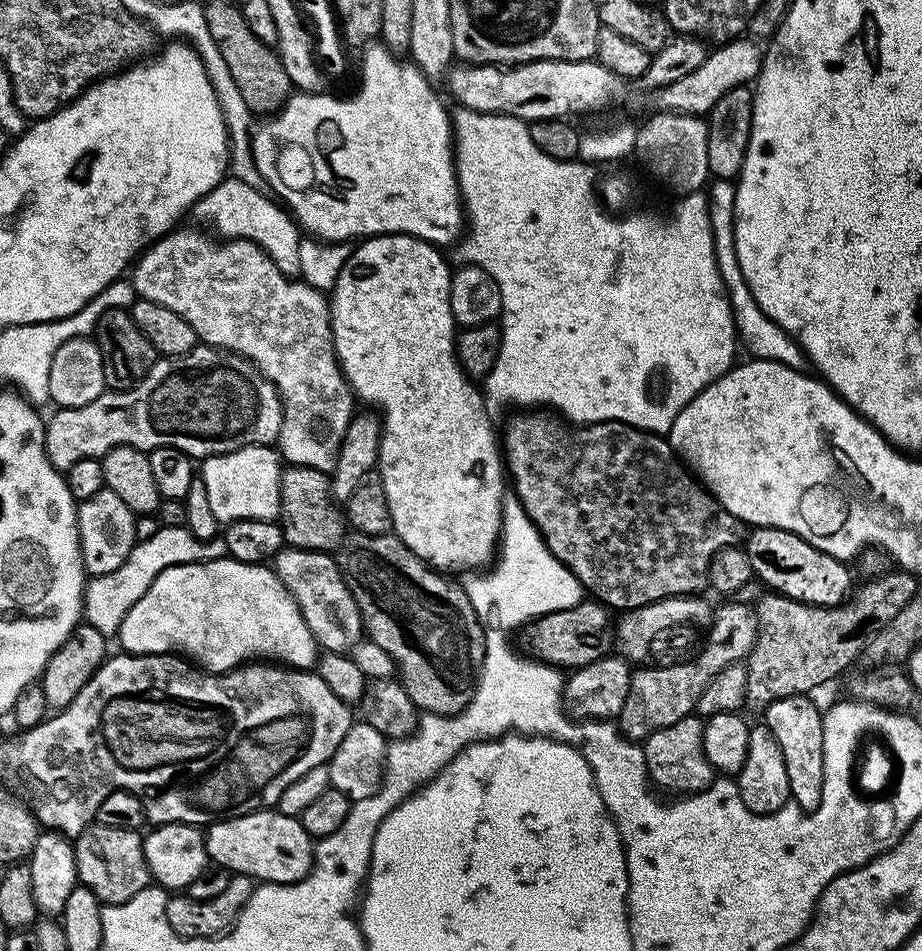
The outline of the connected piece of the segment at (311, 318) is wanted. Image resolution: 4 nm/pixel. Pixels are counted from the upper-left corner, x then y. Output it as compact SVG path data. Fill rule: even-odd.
M173 230L167 236L161 236L135 261L130 281L137 297L166 306L166 310L174 310L174 314L186 318L205 345L251 360L275 386L284 404L279 455L289 465L306 466L330 474L336 469L338 450L354 415L354 393L332 351L329 297L321 289L305 284L303 279L285 276L268 253L250 240L215 244L196 232L180 231Z

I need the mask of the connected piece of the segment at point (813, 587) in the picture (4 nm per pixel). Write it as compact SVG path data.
M753 527L742 544L750 558L753 577L765 584L765 589L797 600L803 604L813 604L823 608L836 608L844 603L853 591L852 572L843 560L834 558L798 538L790 530Z

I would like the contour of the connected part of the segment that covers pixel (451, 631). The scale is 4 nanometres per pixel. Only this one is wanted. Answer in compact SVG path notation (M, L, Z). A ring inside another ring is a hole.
M394 534L353 535L339 549L338 563L354 602L358 602L362 628L367 639L382 646L382 650L386 650L390 658L396 661L398 679L406 694L410 694L416 703L417 709L421 713L446 716L458 715L463 711L474 698L480 668L484 664L486 631L485 625L476 616L463 583L455 584L451 575L431 568Z

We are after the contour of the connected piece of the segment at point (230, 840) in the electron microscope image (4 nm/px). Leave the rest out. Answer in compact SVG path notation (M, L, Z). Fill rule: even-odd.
M261 810L245 816L233 816L218 820L206 828L204 838L208 859L213 865L229 868L233 874L251 876L253 881L265 884L296 884L310 875L314 867L314 840L306 834L295 816L287 816L279 810Z

